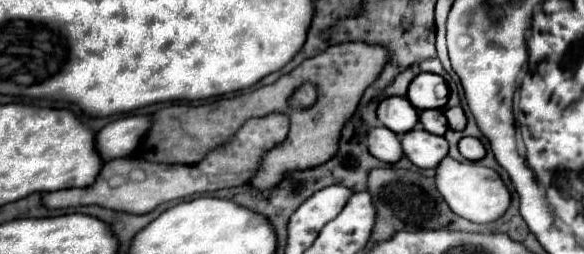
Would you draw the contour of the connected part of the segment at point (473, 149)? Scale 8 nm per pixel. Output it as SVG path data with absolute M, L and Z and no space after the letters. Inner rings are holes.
M463 137L459 141L459 151L469 161L479 161L485 157L485 145L477 137Z

